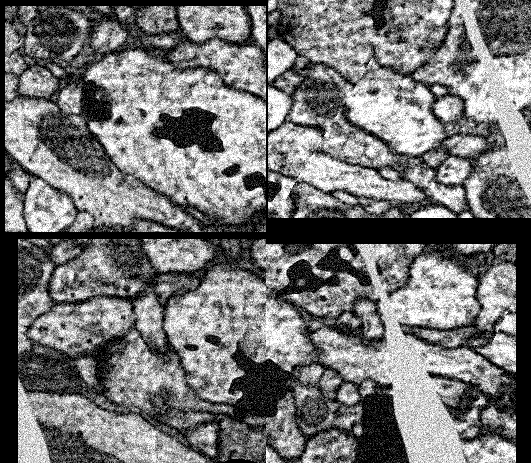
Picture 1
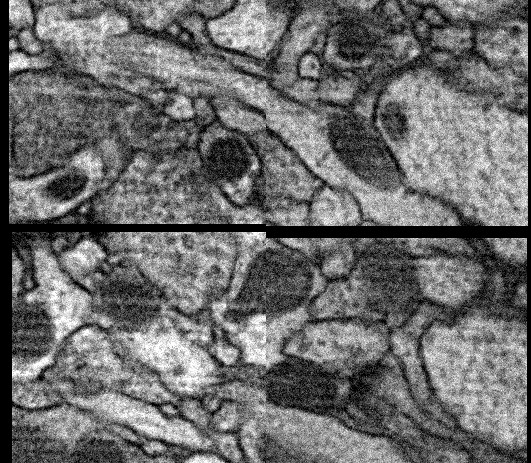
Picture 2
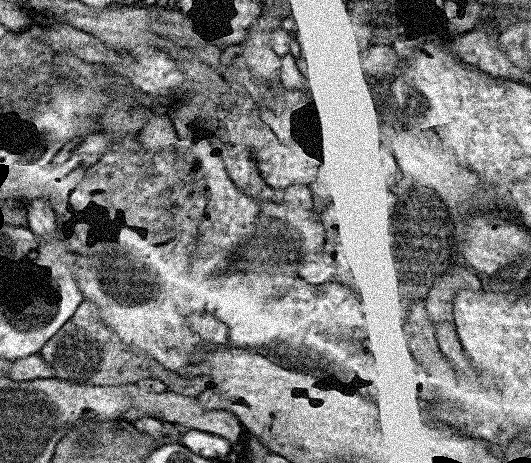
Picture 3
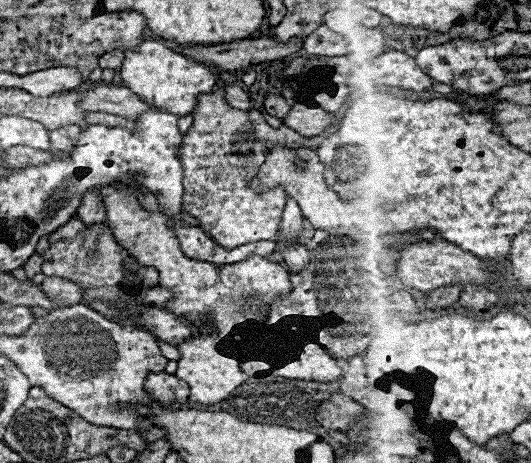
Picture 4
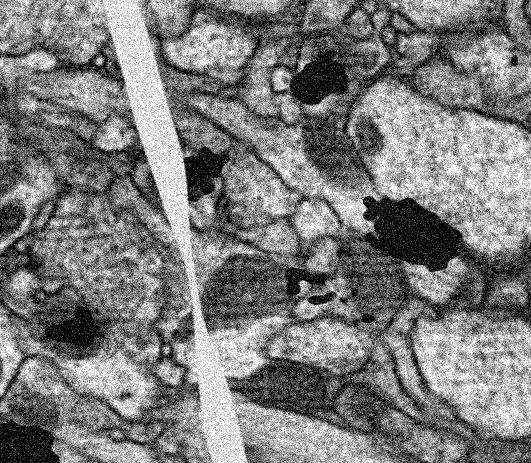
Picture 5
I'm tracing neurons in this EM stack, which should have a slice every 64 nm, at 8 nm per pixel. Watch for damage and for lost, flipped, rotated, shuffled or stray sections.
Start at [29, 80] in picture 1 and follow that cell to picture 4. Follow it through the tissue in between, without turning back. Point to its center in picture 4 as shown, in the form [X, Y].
[306, 118]

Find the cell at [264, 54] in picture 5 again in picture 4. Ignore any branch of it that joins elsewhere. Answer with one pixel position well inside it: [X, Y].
[220, 154]

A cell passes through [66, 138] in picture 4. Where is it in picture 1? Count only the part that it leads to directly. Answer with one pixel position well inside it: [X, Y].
[330, 383]

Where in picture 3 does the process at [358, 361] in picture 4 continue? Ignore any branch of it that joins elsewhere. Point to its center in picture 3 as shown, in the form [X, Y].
[417, 336]

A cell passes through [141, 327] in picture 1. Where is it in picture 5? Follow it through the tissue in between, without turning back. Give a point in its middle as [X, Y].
[408, 370]

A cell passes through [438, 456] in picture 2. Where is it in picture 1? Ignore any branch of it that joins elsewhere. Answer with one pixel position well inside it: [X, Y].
[207, 438]

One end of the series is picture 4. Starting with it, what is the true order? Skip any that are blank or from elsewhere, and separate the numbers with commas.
4, 3, 5, 2, 1

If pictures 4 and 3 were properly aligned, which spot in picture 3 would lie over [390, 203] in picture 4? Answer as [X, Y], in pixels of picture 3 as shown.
[480, 179]

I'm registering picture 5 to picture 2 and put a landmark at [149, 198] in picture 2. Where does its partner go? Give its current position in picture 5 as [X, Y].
[88, 231]

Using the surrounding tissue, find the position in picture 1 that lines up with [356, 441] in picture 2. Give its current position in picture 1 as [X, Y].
[106, 420]

